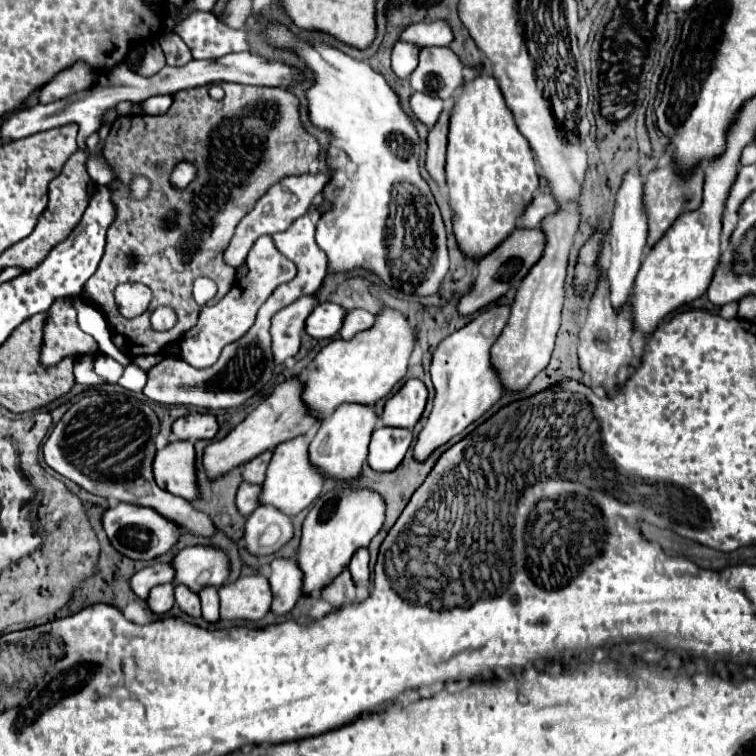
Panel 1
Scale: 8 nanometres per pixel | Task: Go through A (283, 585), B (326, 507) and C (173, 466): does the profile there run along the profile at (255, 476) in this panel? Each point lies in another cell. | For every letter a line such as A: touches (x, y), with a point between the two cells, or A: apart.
A: apart
B: apart
C: apart

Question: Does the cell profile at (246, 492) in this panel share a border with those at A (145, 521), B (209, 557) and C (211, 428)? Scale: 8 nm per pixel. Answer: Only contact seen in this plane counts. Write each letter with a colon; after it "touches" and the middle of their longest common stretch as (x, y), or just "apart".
A: apart
B: apart
C: apart

